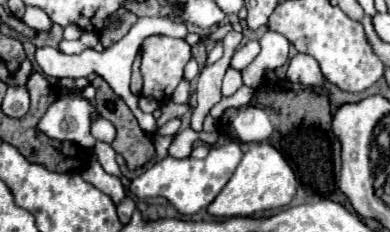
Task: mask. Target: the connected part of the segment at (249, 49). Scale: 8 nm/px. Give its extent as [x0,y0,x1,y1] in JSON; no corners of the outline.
[230,41,260,71]

